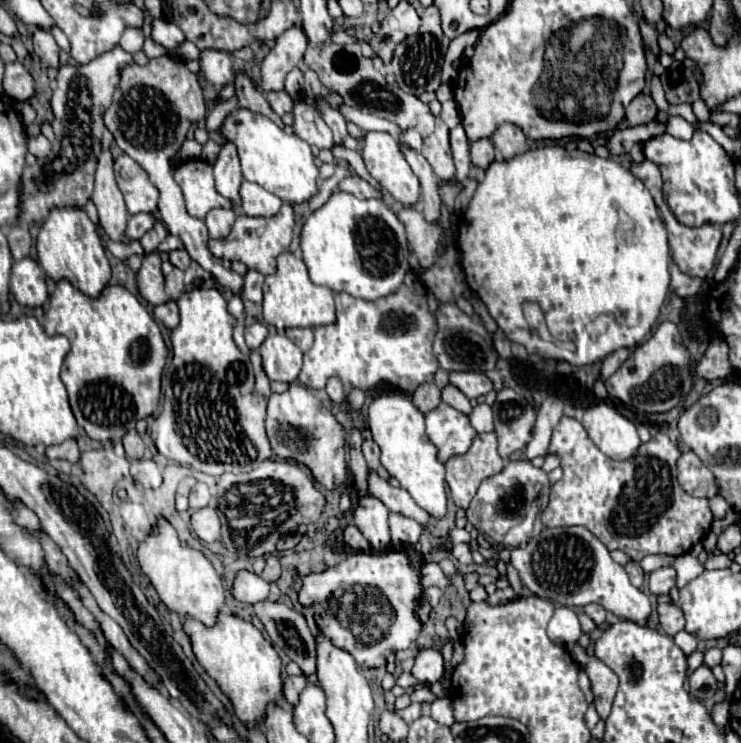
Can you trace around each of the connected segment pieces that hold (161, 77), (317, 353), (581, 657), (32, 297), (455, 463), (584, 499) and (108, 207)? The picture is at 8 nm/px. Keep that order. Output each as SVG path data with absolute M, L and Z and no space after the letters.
M159 56L151 60L147 66L129 64L121 72L121 82L113 96L113 104L105 112L105 126L113 134L117 146L129 154L141 168L147 170L151 182L159 188L159 216L165 222L171 234L177 234L189 252L189 256L205 270L213 274L217 284L225 292L239 294L243 290L245 278L231 270L229 260L215 258L207 250L207 226L203 220L197 220L187 214L183 204L183 194L173 180L169 158L177 154L181 148L187 130L199 118L205 118L205 100L199 86L197 76L185 66L183 60L171 56Z
M409 272L405 276L405 282L399 286L399 290L385 298L367 302L367 300L353 298L349 294L335 294L335 306L337 306L337 320L329 326L315 328L315 344L303 356L303 368L299 374L299 382L303 386L313 388L313 390L325 388L327 380L337 376L343 382L347 392L351 388L373 390L373 388L381 388L381 384L387 384L401 392L411 394L417 386L425 384L425 382L433 382L433 374L439 366L437 358L433 356L433 350L431 350L431 342L437 332L437 324L427 308L425 286L415 272Z
M575 646L573 654L575 654L575 660L581 666L585 666L585 672L591 680L591 690L593 690L593 696L595 696L597 714L601 716L601 720L607 720L611 706L613 706L615 692L617 692L617 676L601 660L587 656L587 652L581 646Z
M21 258L13 262L9 290L21 306L29 306L29 308L45 306L49 296L47 286L41 278L41 268L31 258Z
M479 434L467 454L453 456L445 466L447 484L455 506L467 508L479 488L479 482L483 482L483 478L491 478L491 474L499 474L503 466L505 460L497 450L495 434Z
M563 416L557 428L553 430L553 438L551 438L547 454L557 454L561 458L561 468L563 468L563 478L557 484L553 484L551 494L549 494L549 504L541 514L541 522L547 528L585 526L609 550L623 550L637 562L649 554L667 554L667 556L687 554L711 530L713 516L711 516L709 502L707 498L689 496L679 486L675 466L677 466L681 450L677 448L675 442L671 442L663 434L657 434L649 442L643 442L633 458L615 462L607 458L589 440L585 428L575 418Z
M103 146L103 152L97 162L95 170L95 190L91 200L99 210L99 224L111 240L127 240L125 238L125 224L127 224L127 210L123 202L123 194L117 186L113 174L113 156L109 146Z

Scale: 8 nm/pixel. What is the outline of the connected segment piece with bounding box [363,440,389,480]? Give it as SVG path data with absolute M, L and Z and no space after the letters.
M365 440L365 442L363 442L363 456L365 456L367 466L369 466L371 470L375 470L381 478L389 480L389 472L387 472L387 470L381 466L381 462L379 462L379 446L377 446L373 440Z

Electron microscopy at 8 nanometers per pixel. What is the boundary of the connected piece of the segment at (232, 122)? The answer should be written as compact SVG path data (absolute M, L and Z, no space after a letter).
M237 108L235 112L227 114L219 132L227 142L235 142L239 160L241 160L243 178L247 182L255 182L263 186L265 190L273 192L275 196L279 196L281 200L287 200L291 204L305 202L317 192L319 170L313 162L309 144L297 138L295 134L283 132L267 116L255 114L247 108Z

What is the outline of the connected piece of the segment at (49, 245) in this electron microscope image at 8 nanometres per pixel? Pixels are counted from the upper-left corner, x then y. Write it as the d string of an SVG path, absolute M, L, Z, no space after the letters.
M75 206L53 208L49 212L37 236L37 254L39 254L39 264L43 266L49 278L53 278L55 282L67 278L77 290L81 290L89 298L97 298L111 278L111 268L101 238L95 230L95 224L81 208Z

